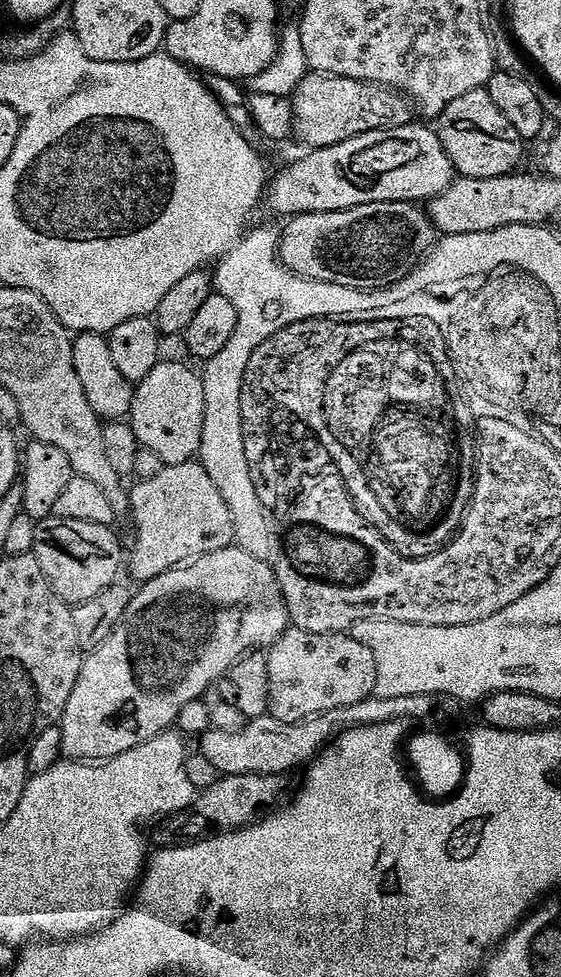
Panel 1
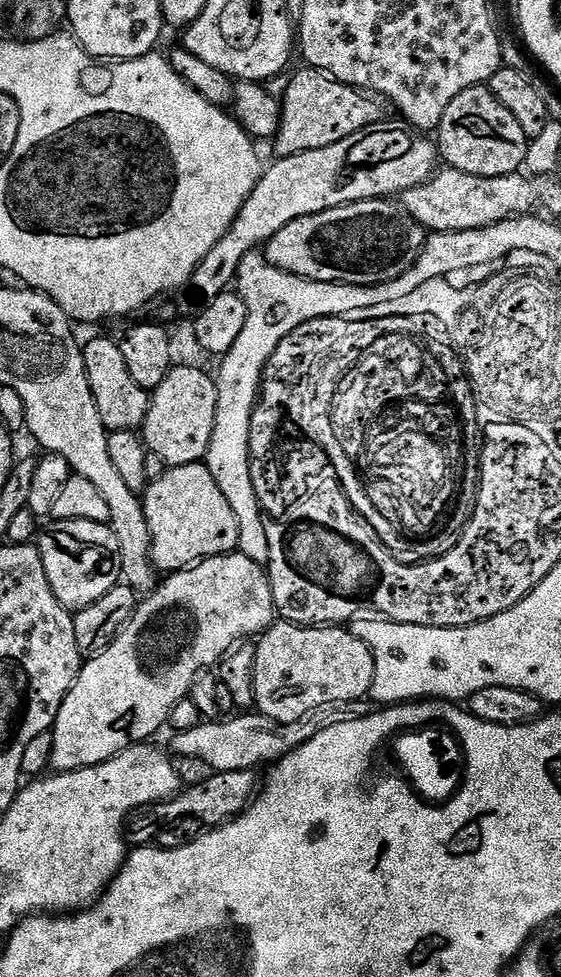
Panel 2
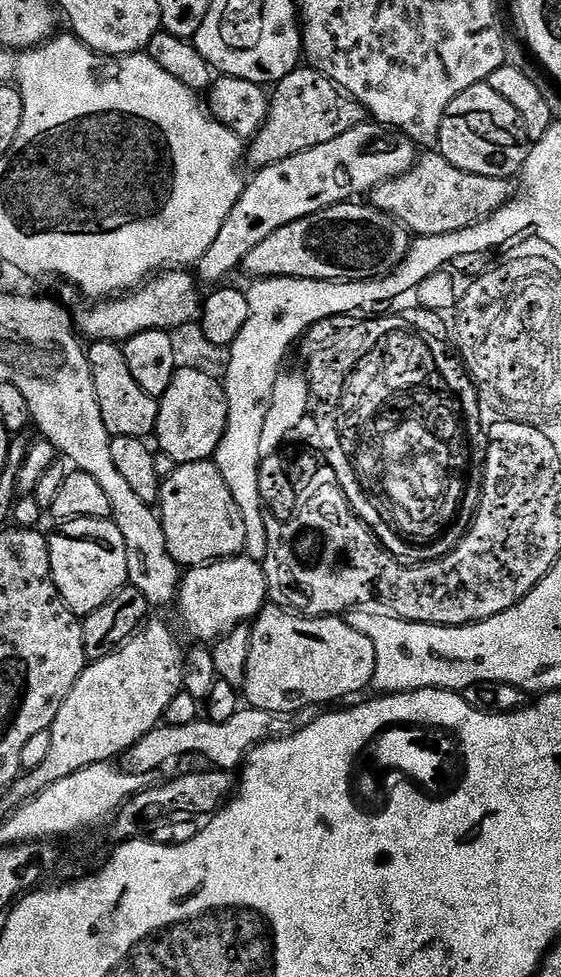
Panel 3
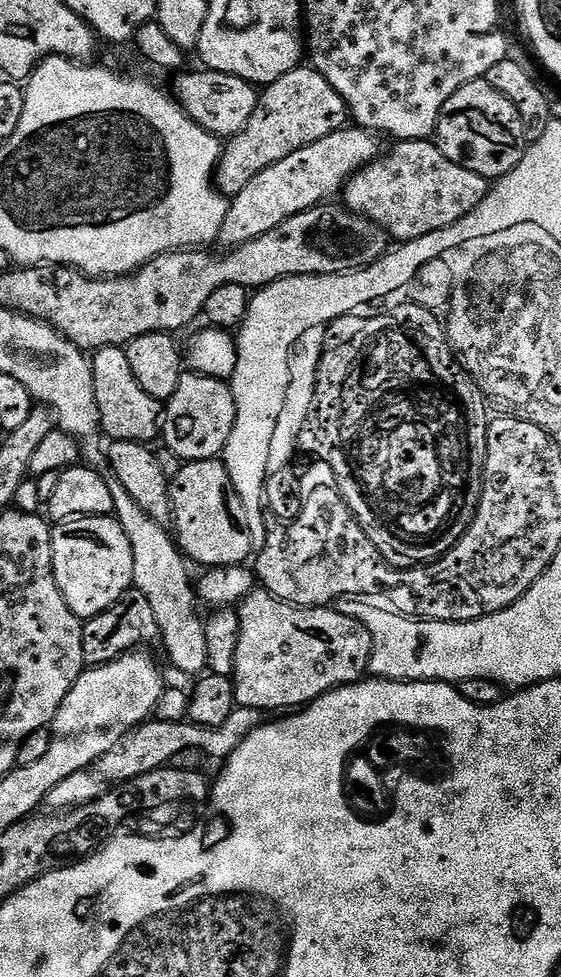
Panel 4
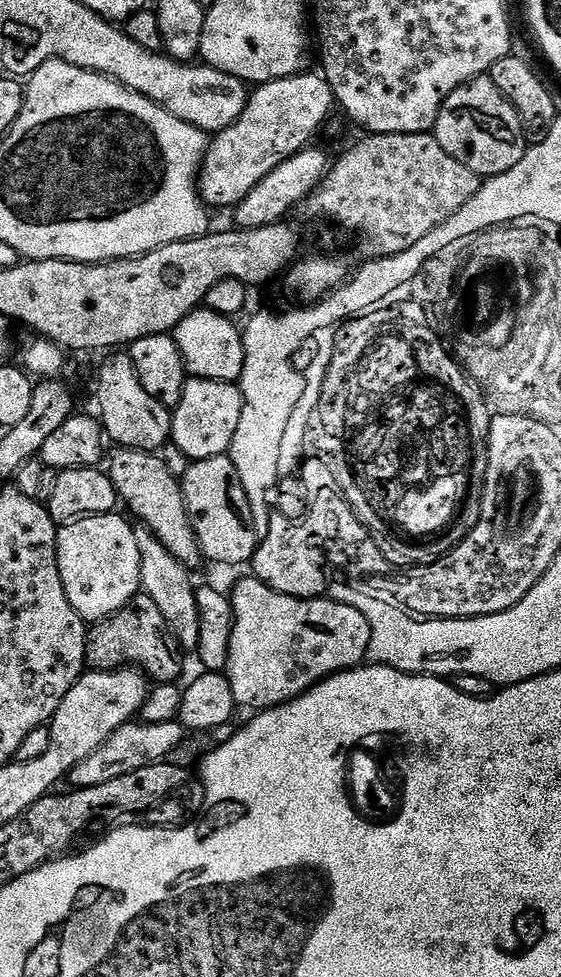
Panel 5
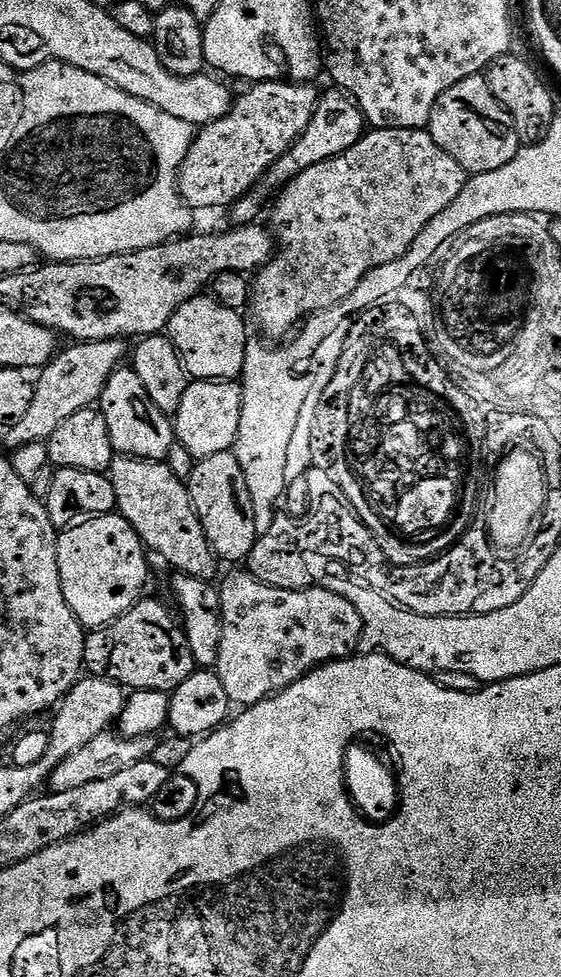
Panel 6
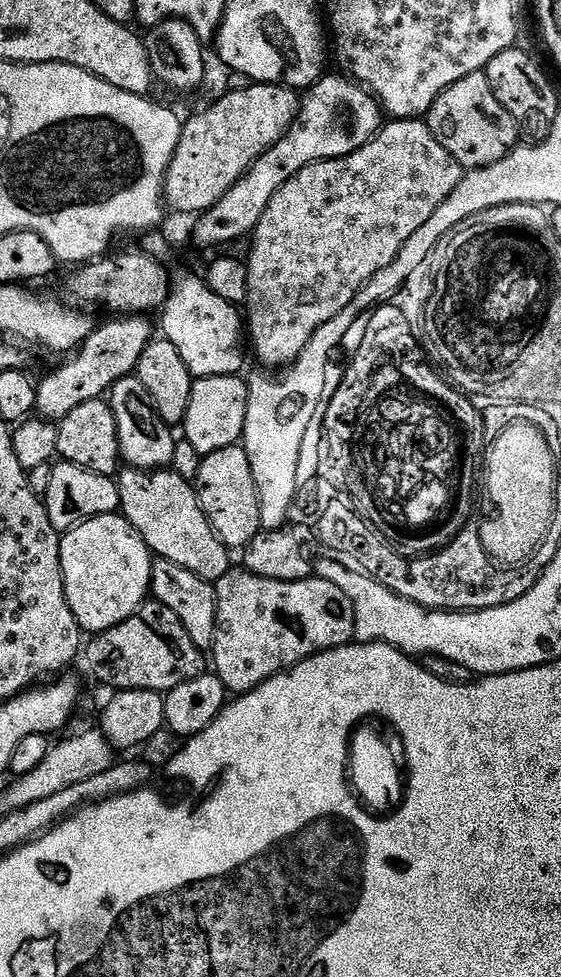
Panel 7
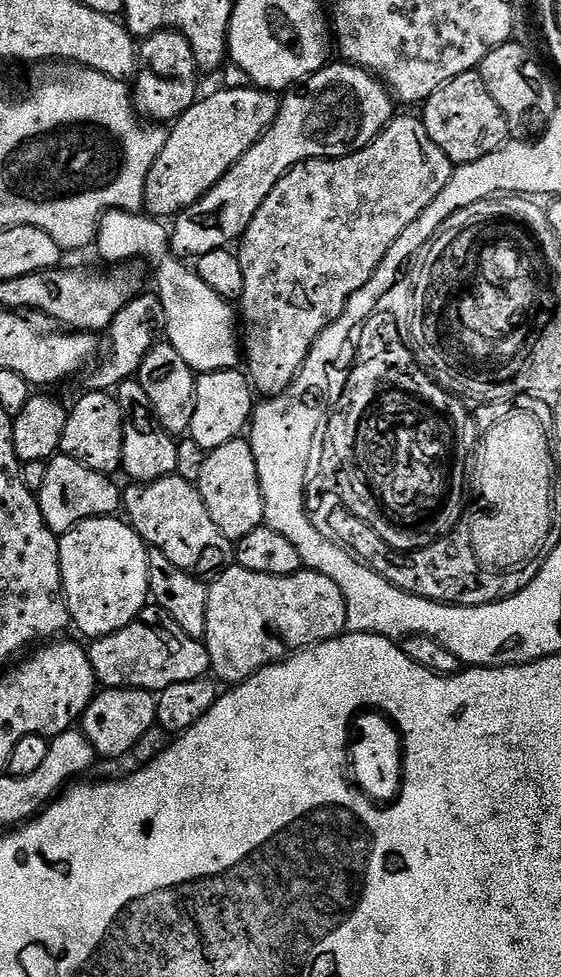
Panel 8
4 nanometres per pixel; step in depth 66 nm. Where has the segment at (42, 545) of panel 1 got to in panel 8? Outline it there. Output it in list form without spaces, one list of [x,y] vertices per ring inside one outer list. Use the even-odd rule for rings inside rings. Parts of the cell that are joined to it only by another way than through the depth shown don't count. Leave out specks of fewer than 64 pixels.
[[[100,516],[96,520],[84,520],[77,528],[71,528],[70,531],[63,533],[59,537],[60,541],[60,569],[62,570],[62,582],[64,583],[64,597],[68,603],[68,615],[71,623],[76,624],[76,628],[87,638],[97,636],[109,636],[118,630],[122,630],[130,622],[134,622],[140,615],[140,611],[149,603],[150,593],[148,591],[148,550],[149,547],[144,543],[144,539],[132,529],[131,524],[116,516]]]

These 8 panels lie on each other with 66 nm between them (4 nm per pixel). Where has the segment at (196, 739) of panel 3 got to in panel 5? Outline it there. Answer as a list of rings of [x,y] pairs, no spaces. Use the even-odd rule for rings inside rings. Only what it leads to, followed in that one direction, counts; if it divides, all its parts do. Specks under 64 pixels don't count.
[[[129,722],[123,724],[94,754],[82,758],[78,766],[74,766],[70,777],[72,788],[89,788],[90,786],[106,786],[114,778],[123,778],[125,774],[134,774],[134,770],[142,770],[142,766],[150,766],[167,761],[170,750],[178,746],[186,738],[186,729],[179,722],[162,722],[161,724],[145,724]]]

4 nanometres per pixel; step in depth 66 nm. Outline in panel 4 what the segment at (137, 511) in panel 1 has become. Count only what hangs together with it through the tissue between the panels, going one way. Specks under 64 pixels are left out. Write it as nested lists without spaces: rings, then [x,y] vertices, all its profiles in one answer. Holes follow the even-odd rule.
[[[223,459],[189,460],[178,470],[178,478],[170,481],[172,499],[171,523],[176,524],[174,539],[181,552],[193,565],[205,564],[205,569],[234,568],[253,555],[250,526],[246,506],[230,482]]]

